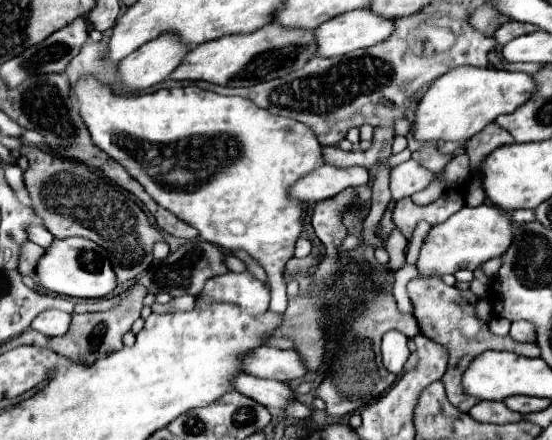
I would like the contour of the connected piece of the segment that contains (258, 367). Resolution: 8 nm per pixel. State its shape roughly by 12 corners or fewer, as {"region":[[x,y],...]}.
{"region":[[258,347],[244,359],[256,377],[292,381],[308,369],[298,351]]}

